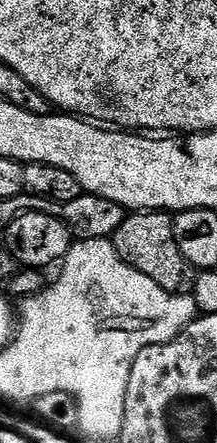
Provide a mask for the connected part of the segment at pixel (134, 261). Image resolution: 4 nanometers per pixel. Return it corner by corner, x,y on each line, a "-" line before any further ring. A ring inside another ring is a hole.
160,210
148,212
133,212
119,224
117,231
113,233
112,244
115,252
131,268
143,272
148,279
155,280
163,291
175,294
192,294
195,288
195,280
199,271
193,267
191,260
183,256
179,244
175,240
175,228
173,227
174,215

